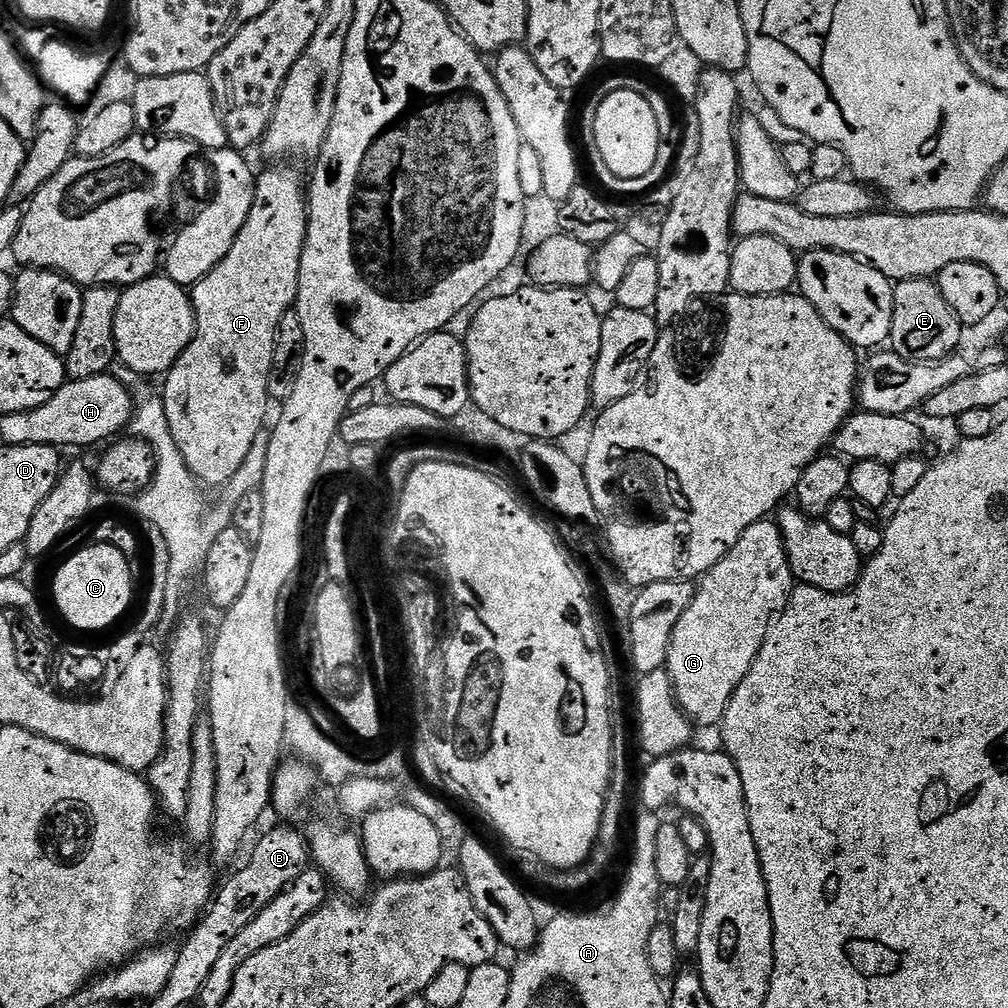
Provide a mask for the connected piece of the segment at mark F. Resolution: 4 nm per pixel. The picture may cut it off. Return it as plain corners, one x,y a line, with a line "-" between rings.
268,166
264,173
256,180
256,196
251,197
252,209
246,218
246,226
238,230
238,238
234,238
234,246
230,246
230,254
210,270
206,278
202,278
198,283
191,285
190,295
192,297
192,308
196,312
196,336
186,346
186,350
178,358
178,362
173,368
168,369
163,377
164,388
162,395
166,406
166,422
170,422
170,434
174,434
174,442
182,454
188,469
196,475
201,485
220,484
227,486
230,478
238,474
242,462
246,462
246,454
250,454
254,438
265,431
264,419
268,416
268,383
270,382
270,370
274,362
274,350
276,349
276,336
280,333
280,323
287,312
293,311
296,295
298,294
298,282
300,281
300,263
302,262
302,250
306,242
308,233
308,201
306,199
306,180
300,177
300,172
296,168
280,168
284,166

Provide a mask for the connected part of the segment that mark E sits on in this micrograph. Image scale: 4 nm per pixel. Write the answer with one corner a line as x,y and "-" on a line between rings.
935,279
902,280
893,287
891,351
919,364
941,360
953,355
960,347
962,325
958,314
950,310
950,302
942,298
942,290

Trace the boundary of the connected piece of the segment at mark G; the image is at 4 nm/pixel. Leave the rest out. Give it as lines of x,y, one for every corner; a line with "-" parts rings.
768,518
748,527
726,558
704,573
696,588
695,598
690,606
686,606
686,614
682,614
682,618
678,618
678,626
674,626
666,665
680,709
688,715
693,725
716,726
723,721
726,706
730,706
730,698
734,690
738,690
738,682
750,674
750,666
754,658
758,658
758,650
762,650
762,642
766,642
766,634
773,620
792,596
793,587
794,577
784,549
784,535
780,533
779,523

